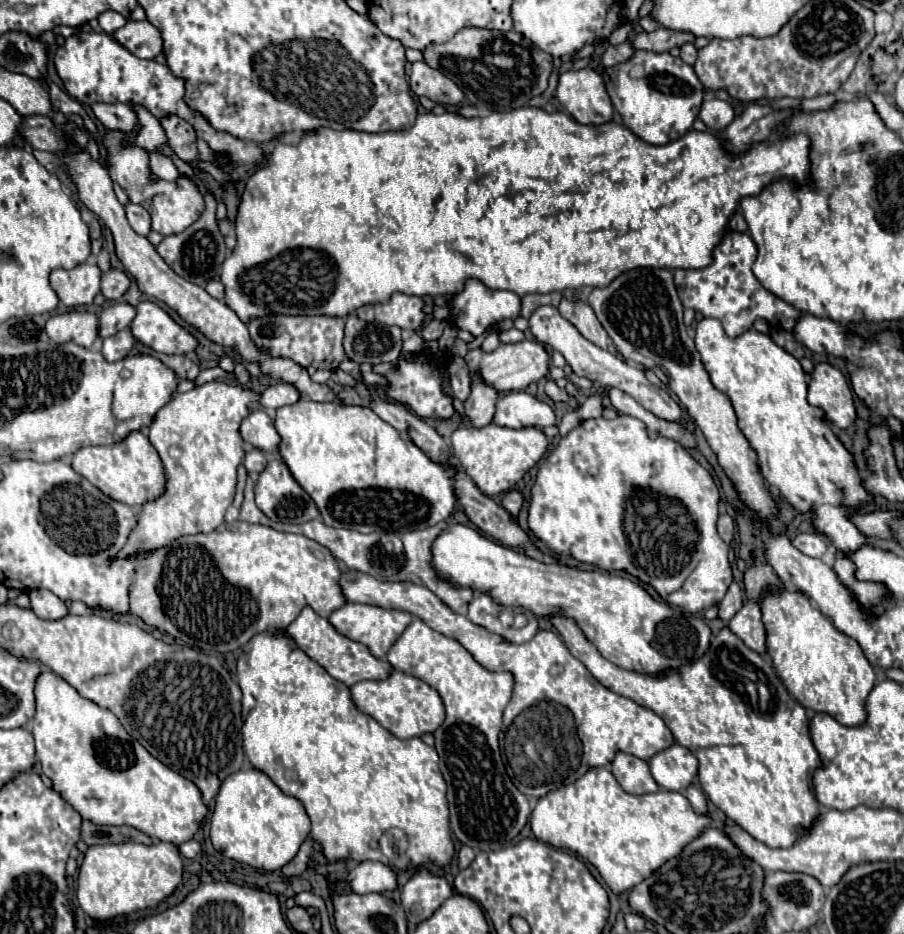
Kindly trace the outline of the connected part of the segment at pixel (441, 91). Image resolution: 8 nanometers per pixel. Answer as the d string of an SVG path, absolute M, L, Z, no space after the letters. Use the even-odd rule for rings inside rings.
M415 62L409 78L409 86L417 96L427 96L437 104L459 104L463 92L441 72L429 68L425 62Z

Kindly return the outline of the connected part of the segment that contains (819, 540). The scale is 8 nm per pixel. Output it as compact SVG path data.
M805 532L793 538L793 546L811 558L821 558L827 552L827 540L819 532Z

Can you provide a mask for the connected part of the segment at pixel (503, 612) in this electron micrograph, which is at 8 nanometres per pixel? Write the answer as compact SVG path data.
M477 594L469 602L467 616L473 624L515 644L531 640L539 630L539 620L533 612L523 606L501 606L489 594Z

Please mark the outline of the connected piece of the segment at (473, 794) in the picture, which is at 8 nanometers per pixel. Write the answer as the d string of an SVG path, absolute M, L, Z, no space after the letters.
M413 618L401 638L391 646L387 654L389 664L395 670L405 674L417 676L435 688L447 710L445 722L435 730L435 748L439 754L439 768L447 782L447 804L449 804L449 824L453 834L459 838L461 844L471 846L473 850L499 850L507 846L525 826L531 808L527 796L523 796L511 782L505 772L501 752L499 752L499 730L501 730L501 716L513 692L513 674L511 672L491 672L483 668L467 648L463 648L457 640L447 638L441 632L431 630L421 618Z

